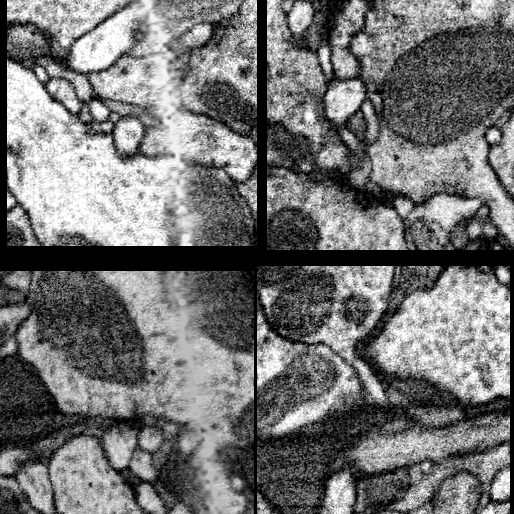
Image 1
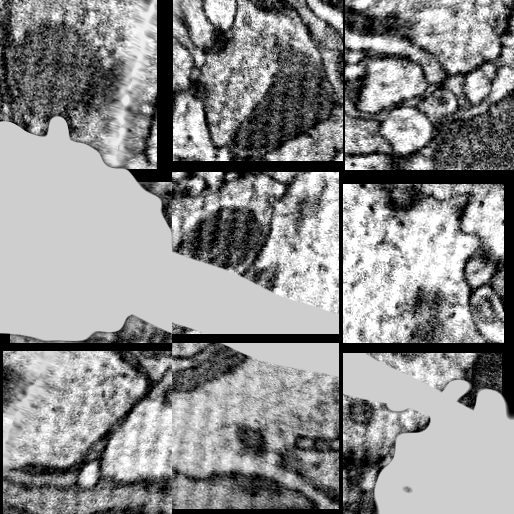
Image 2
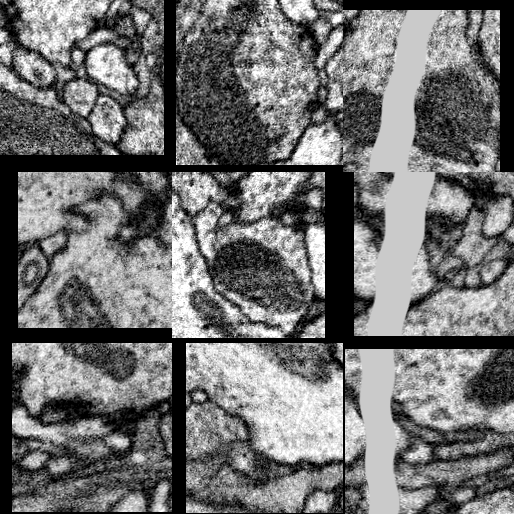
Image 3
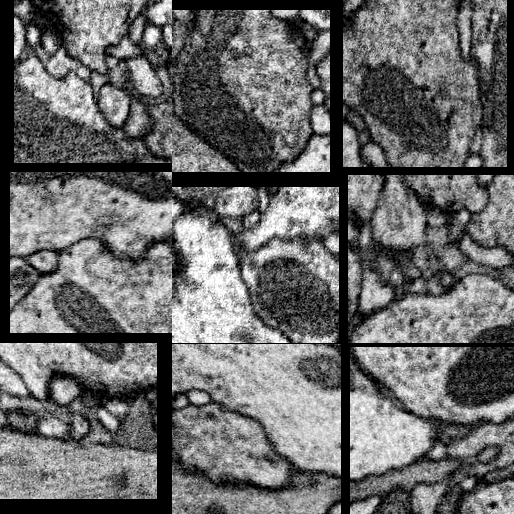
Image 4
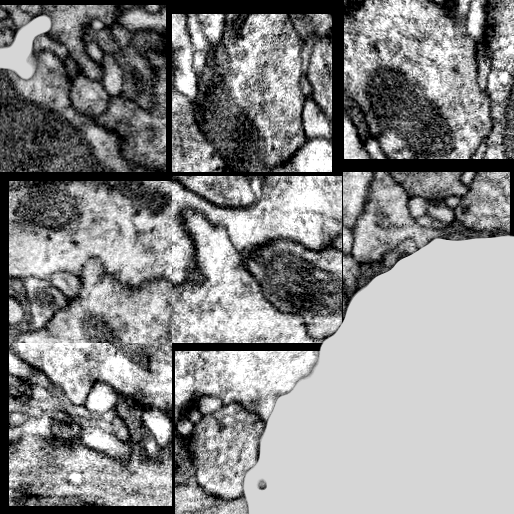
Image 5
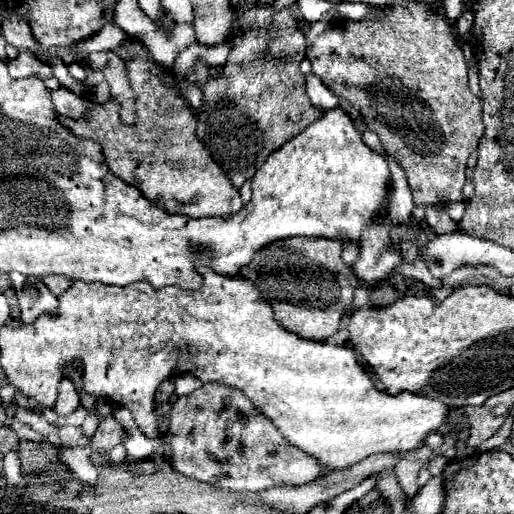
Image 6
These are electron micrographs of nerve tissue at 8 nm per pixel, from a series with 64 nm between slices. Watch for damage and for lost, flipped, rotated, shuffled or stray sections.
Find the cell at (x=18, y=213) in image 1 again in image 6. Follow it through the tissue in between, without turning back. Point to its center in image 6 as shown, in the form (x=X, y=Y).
(x=57, y=286)

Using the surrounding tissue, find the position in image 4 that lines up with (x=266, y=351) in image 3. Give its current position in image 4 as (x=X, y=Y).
(x=278, y=362)

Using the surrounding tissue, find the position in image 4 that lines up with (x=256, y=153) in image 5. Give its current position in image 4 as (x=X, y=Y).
(x=259, y=146)

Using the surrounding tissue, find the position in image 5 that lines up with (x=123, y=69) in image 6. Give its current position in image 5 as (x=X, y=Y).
(x=136, y=53)

